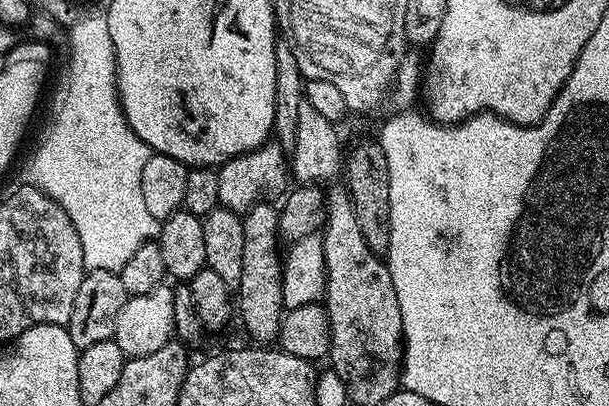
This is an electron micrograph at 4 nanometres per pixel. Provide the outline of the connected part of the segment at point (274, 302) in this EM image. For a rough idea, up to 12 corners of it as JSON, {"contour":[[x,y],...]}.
{"contour":[[280,207],[242,215],[237,318],[271,344],[283,321]]}

